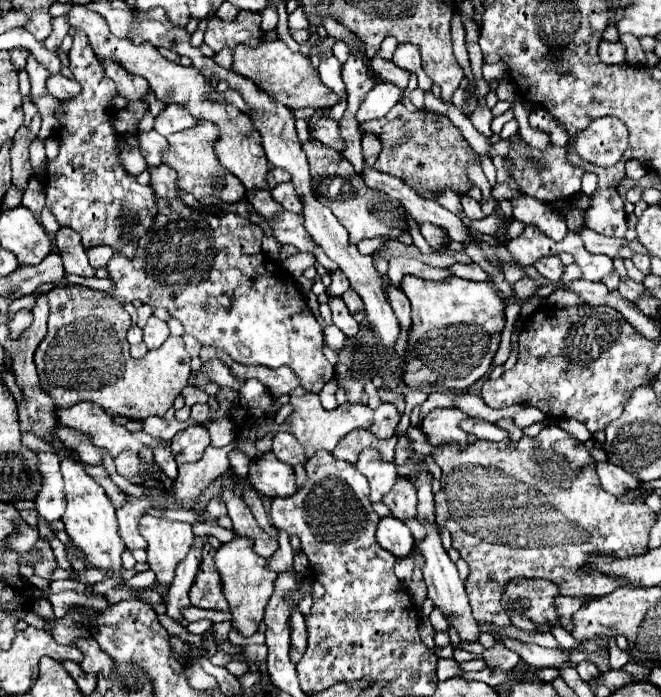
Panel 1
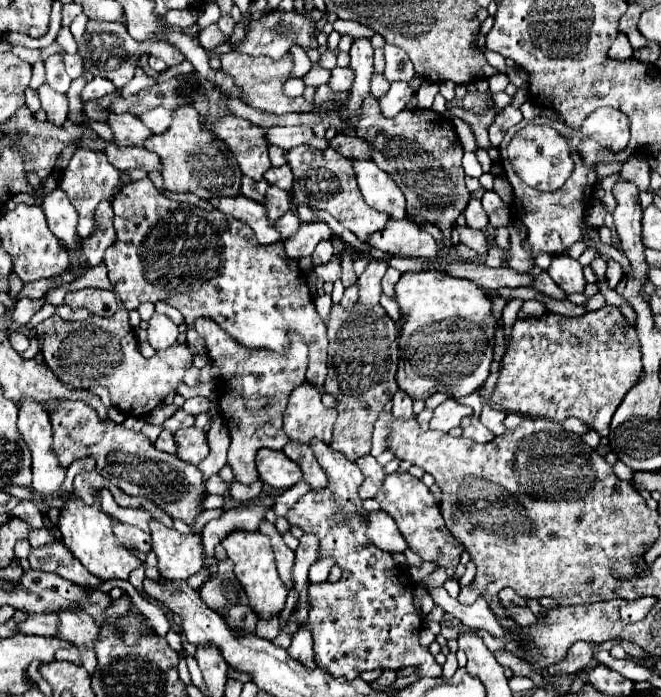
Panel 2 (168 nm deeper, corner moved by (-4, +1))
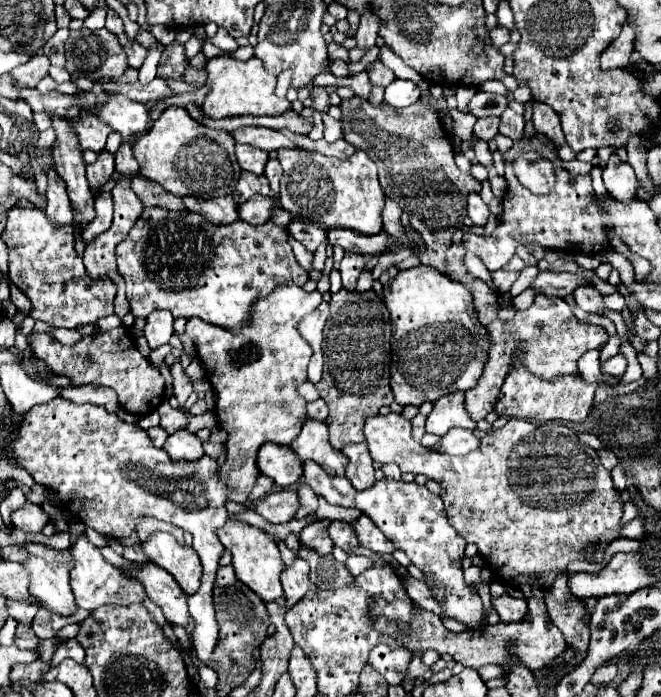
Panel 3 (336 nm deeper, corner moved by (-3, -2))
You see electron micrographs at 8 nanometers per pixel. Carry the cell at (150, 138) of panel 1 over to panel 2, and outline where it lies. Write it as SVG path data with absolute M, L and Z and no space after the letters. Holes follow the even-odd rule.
M123 113L123 115L109 115L109 125L113 129L115 141L119 145L125 147L143 147L145 141L153 135L153 131L149 131L143 121L139 121L135 115L131 113Z

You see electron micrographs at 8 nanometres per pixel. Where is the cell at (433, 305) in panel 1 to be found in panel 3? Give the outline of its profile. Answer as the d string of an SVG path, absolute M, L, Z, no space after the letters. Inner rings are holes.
M416 266L398 272L384 286L384 302L392 322L390 388L398 404L420 406L426 400L436 402L436 398L444 394L456 390L470 390L472 386L476 386L484 370L484 358L488 356L488 332L484 330L484 326L480 326L472 306L472 294L464 284L452 282L446 274L438 272L436 268Z

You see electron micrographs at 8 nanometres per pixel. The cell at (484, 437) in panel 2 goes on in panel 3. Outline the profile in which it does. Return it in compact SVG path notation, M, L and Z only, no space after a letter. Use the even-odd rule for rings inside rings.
M452 428L448 434L444 434L440 438L440 442L436 446L432 446L432 450L442 452L442 454L450 454L450 456L464 456L464 454L476 450L478 444L480 444L478 438L470 430Z

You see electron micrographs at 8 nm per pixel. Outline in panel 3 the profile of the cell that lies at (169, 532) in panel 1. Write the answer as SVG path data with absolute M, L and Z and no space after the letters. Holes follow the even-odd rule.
M156 532L146 542L142 542L142 552L160 568L170 572L186 596L196 594L200 588L202 566L196 558L194 548L180 546L174 536L166 532Z

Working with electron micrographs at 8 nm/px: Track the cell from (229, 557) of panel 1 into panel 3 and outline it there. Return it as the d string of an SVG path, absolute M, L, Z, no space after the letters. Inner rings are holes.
M228 520L220 530L216 530L216 536L222 542L222 546L232 554L232 566L240 582L250 586L264 602L270 602L282 596L280 574L284 570L284 562L280 558L280 550L276 542L270 536L266 536L262 530L250 526L244 520Z

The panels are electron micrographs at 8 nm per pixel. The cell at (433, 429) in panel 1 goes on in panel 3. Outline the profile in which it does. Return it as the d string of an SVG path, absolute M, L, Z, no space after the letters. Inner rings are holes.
M452 392L438 398L426 420L426 432L436 436L444 436L454 426L468 430L476 428L476 422L466 414L464 392Z

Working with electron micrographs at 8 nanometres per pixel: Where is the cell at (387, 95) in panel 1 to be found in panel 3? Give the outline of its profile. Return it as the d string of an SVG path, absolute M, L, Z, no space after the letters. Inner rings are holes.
M394 80L388 88L386 88L386 96L384 100L394 106L394 108L404 108L414 104L420 98L420 88L410 82L410 80Z

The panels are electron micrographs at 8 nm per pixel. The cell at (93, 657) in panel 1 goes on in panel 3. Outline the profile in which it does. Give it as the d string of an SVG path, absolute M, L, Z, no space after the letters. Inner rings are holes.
M24 542L16 546L28 552L28 558L22 562L22 566L26 566L26 572L30 574L30 594L36 596L46 610L58 612L62 616L70 616L76 610L76 602L70 590L70 570L74 568L74 558L70 550L56 550L52 546L38 544L38 542Z

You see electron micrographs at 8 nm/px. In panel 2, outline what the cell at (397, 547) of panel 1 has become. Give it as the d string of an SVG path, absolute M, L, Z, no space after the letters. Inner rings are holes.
M385 511L369 513L369 527L367 527L369 539L387 553L403 553L407 549L407 541L403 535L399 535L397 525Z

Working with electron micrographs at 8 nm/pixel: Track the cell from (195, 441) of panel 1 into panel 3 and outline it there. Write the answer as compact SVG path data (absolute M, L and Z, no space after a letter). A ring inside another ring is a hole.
M186 430L170 434L164 442L164 450L172 460L198 460L204 456L202 442L196 438L196 434L190 434Z

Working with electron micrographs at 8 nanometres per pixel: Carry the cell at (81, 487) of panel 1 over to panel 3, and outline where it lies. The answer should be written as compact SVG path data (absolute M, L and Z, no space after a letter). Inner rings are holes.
M82 534L78 536L78 540L72 544L72 556L74 556L74 562L76 562L76 568L72 570L72 580L70 580L70 586L72 586L72 592L74 592L74 598L76 598L76 606L80 608L86 608L86 610L94 610L98 606L104 606L104 604L112 604L112 606L130 606L130 604L142 604L146 594L144 594L144 586L140 586L140 582L132 582L130 578L124 578L122 572L108 564L100 550L88 542L88 538Z

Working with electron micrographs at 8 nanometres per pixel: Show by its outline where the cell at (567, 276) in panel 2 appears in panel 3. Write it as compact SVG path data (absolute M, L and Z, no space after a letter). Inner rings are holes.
M584 286L584 288L576 288L574 292L576 304L588 312L588 314L602 314L604 312L604 302L602 302L602 294L594 288L594 286Z

